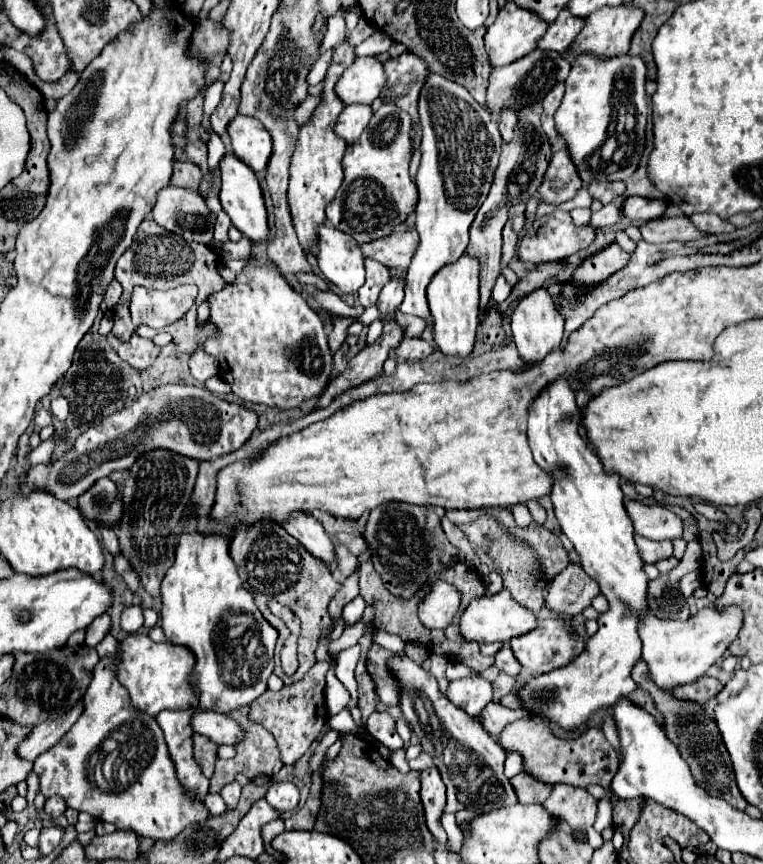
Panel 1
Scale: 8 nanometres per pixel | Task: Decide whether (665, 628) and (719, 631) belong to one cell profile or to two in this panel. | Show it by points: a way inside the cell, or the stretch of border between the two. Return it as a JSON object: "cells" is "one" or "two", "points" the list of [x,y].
{"cells":"one","points":[[692,642]]}

